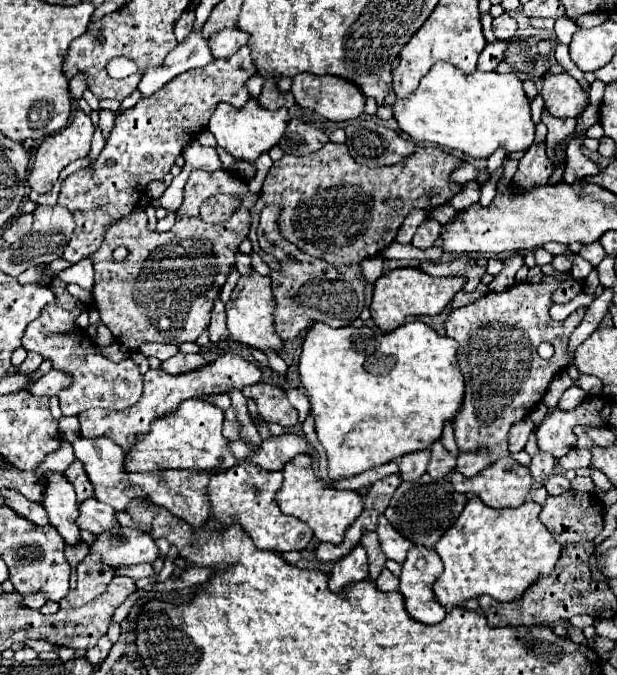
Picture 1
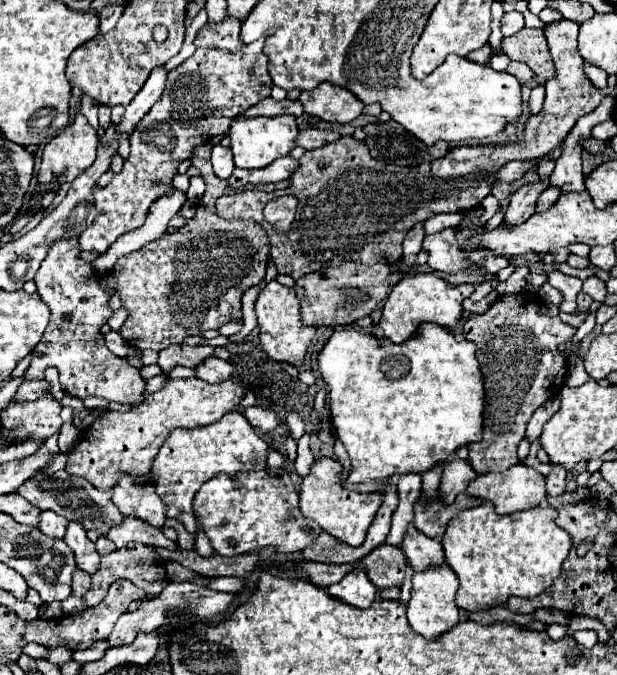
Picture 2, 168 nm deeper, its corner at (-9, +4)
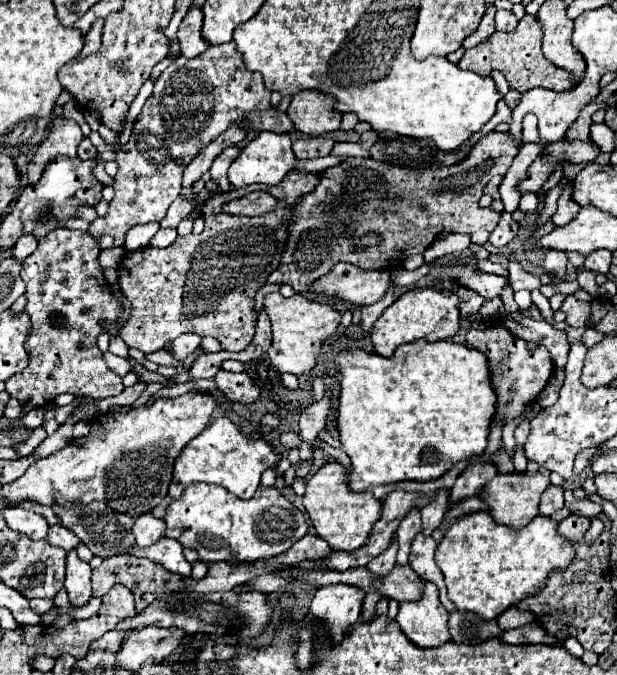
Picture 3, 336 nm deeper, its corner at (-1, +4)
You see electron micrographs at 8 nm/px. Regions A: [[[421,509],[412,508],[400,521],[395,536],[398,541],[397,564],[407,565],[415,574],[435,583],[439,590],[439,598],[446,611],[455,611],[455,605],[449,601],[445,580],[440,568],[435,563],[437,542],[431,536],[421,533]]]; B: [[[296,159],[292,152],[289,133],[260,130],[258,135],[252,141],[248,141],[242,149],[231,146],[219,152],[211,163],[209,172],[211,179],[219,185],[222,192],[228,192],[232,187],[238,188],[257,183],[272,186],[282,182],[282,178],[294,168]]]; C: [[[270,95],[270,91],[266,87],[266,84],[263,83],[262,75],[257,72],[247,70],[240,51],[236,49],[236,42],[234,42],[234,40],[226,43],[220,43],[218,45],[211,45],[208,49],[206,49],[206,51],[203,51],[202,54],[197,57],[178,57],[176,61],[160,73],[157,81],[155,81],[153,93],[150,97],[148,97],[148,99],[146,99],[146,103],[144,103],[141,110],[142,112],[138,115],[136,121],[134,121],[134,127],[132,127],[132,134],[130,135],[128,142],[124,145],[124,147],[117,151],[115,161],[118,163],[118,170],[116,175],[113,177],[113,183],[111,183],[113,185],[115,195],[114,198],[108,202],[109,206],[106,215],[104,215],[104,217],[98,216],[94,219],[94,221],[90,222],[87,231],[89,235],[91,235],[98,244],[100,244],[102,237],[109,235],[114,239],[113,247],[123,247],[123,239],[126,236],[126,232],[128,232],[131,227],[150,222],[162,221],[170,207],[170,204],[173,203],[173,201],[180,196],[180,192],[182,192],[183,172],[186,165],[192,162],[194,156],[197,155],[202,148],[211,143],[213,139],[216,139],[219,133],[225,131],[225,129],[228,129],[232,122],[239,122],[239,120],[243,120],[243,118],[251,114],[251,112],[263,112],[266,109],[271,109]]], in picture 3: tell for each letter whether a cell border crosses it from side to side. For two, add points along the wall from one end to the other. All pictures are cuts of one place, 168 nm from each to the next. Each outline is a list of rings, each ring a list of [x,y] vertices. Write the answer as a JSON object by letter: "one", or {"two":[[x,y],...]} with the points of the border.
{"A":{"two":[[420,533],[410,543],[409,563]]},"B":{"two":[[240,149],[228,165],[226,171],[227,178],[232,186]]},"C":"one"}

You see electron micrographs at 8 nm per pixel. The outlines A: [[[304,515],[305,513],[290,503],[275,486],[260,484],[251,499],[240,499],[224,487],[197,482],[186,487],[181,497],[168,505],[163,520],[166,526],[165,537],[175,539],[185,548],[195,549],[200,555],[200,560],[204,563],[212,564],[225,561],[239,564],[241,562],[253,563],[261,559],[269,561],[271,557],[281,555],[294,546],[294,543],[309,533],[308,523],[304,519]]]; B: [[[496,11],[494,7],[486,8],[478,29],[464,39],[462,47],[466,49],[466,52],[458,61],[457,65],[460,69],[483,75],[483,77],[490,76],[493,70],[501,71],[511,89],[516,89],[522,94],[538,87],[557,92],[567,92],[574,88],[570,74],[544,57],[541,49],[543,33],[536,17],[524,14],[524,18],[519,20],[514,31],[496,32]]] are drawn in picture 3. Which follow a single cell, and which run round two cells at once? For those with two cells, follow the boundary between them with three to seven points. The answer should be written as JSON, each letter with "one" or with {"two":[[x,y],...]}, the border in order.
{"A":"one","B":{"two":[[495,32],[480,42],[466,50]]}}

